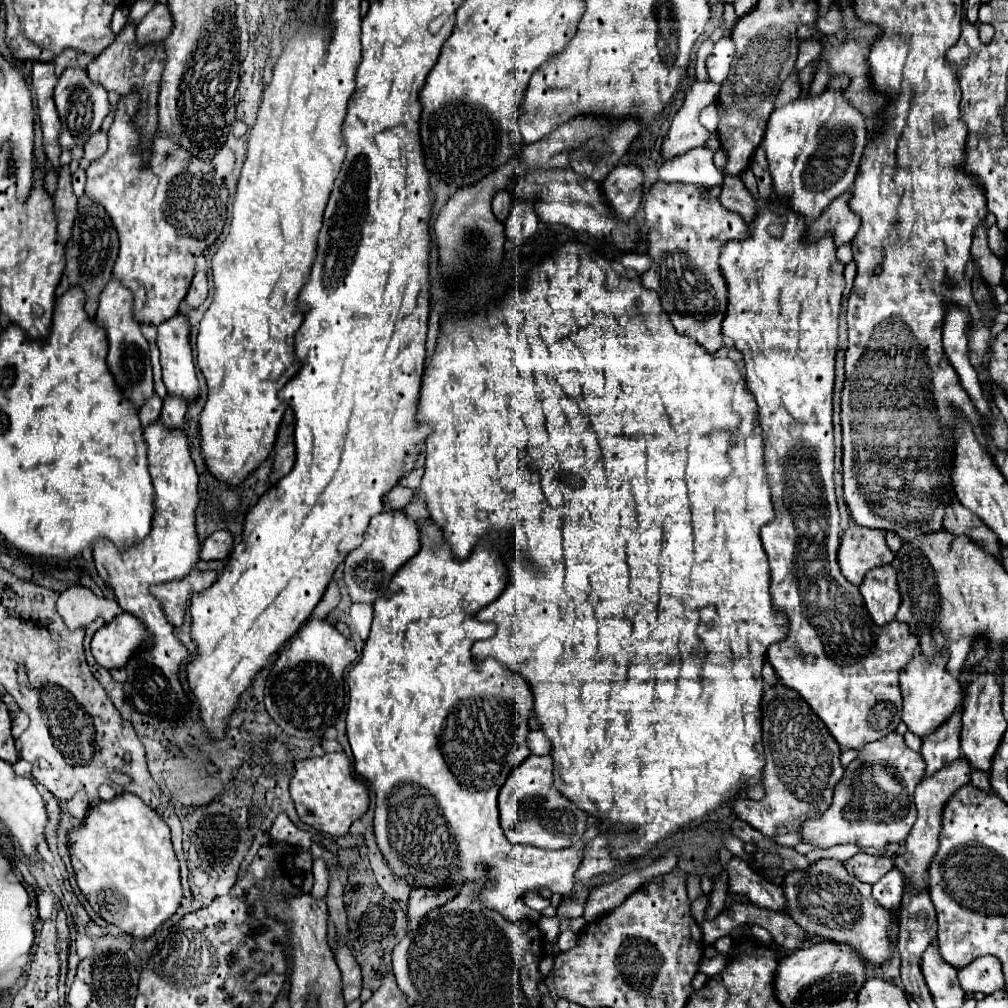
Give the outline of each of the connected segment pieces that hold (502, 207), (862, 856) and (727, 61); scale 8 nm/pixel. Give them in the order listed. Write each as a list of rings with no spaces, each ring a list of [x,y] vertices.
[[[501,190],[493,196],[493,214],[497,220],[505,222],[509,212],[511,212],[511,204],[513,204],[513,194],[509,190]]]
[[[857,852],[853,858],[845,860],[845,868],[849,874],[857,876],[861,882],[875,884],[893,868],[893,858]]]
[[[723,36],[715,44],[713,54],[707,58],[707,74],[713,82],[721,84],[727,78],[733,64],[733,56],[735,56],[735,44],[729,36]]]

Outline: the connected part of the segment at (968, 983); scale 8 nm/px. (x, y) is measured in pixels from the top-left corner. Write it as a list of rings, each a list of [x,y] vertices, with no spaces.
[[[983,956],[969,966],[963,966],[959,972],[959,984],[967,992],[985,992],[991,994],[995,990],[1005,990],[1005,978],[1001,972],[1001,962],[995,956]]]

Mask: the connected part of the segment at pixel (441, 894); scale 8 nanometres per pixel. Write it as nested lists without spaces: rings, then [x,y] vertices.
[[[413,888],[409,898],[409,918],[413,922],[421,920],[429,910],[447,904],[457,896],[457,890],[453,888]]]

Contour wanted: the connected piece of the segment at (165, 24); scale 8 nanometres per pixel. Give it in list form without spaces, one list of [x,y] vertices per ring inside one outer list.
[[[157,4],[139,24],[137,24],[137,42],[157,42],[165,40],[173,28],[173,18],[169,12],[169,6]]]

